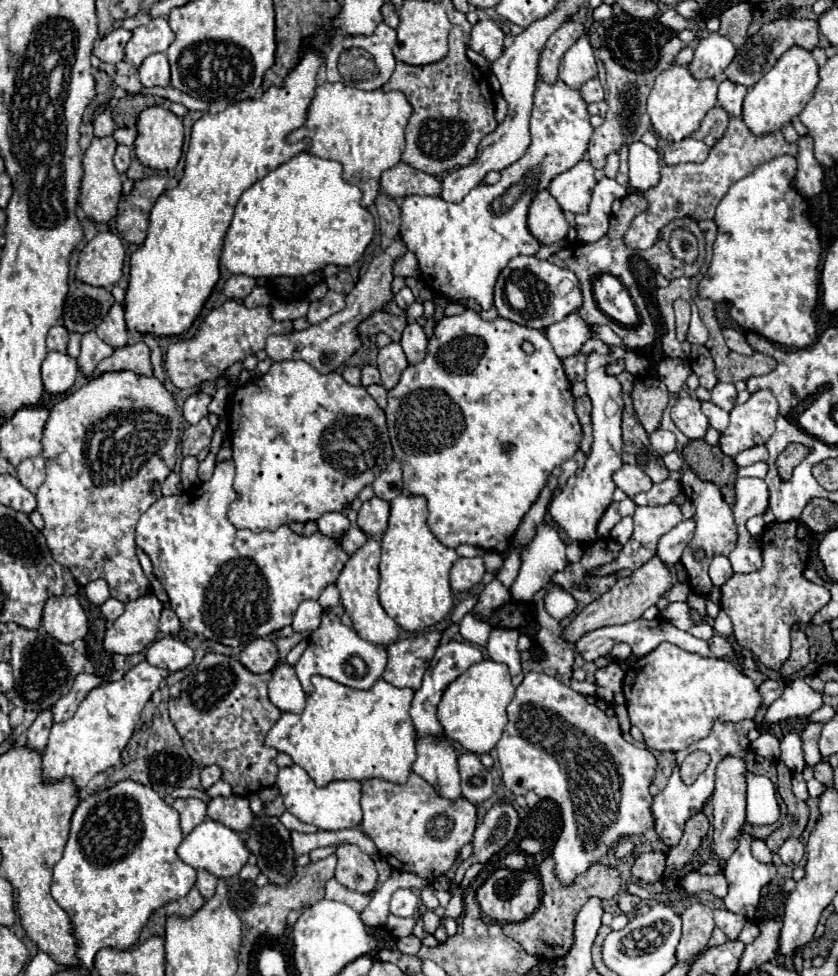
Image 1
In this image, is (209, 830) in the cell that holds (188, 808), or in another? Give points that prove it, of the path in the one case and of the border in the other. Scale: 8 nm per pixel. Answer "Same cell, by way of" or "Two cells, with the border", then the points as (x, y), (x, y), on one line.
Two cells, with the border (185, 836), (188, 835), (188, 833), (191, 833), (198, 825), (200, 825), (200, 823), (203, 823), (207, 818)

